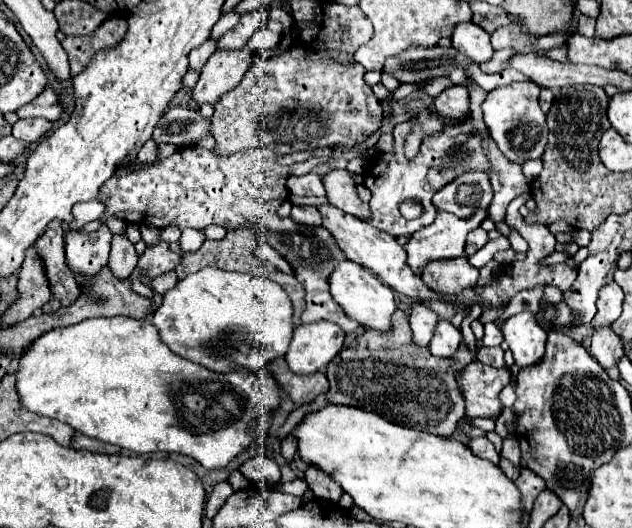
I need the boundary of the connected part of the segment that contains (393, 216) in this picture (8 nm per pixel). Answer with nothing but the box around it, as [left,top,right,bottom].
[363,81,491,237]

